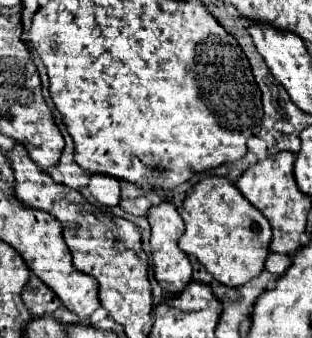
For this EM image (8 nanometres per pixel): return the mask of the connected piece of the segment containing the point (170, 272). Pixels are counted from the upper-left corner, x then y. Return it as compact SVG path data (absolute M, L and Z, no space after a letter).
M161 202L149 210L149 224L151 224L151 254L153 254L153 268L155 280L163 288L163 292L181 292L191 282L191 262L189 256L179 250L177 240L185 230L185 224L171 202Z

